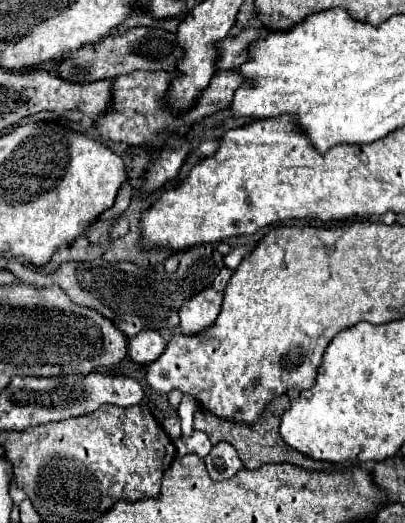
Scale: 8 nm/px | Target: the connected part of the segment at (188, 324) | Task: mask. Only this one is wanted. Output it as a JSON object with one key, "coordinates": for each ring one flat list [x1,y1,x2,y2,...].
{"coordinates":[[205,288,187,304,183,304,179,316,181,316,181,332,187,336,195,336,211,328,221,312,223,304,223,292,217,292,215,288]]}

